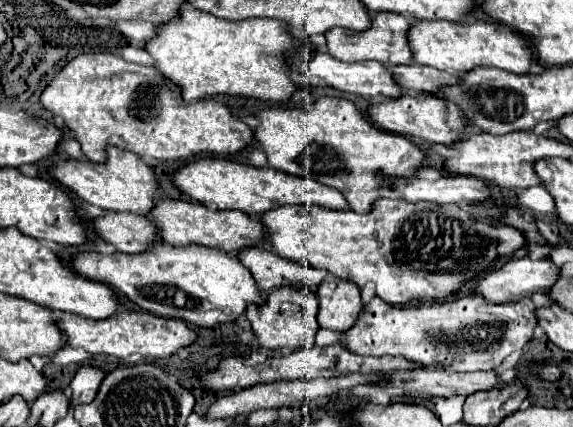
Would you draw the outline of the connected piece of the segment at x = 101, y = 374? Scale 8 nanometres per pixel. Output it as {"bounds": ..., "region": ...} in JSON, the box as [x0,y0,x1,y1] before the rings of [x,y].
{"bounds":[71,364,107,406],"region":[[[91,364],[81,366],[81,370],[75,374],[75,378],[71,382],[71,390],[73,390],[71,406],[91,402],[97,396],[97,390],[105,376],[107,376],[107,372],[103,368],[97,368]]]}

